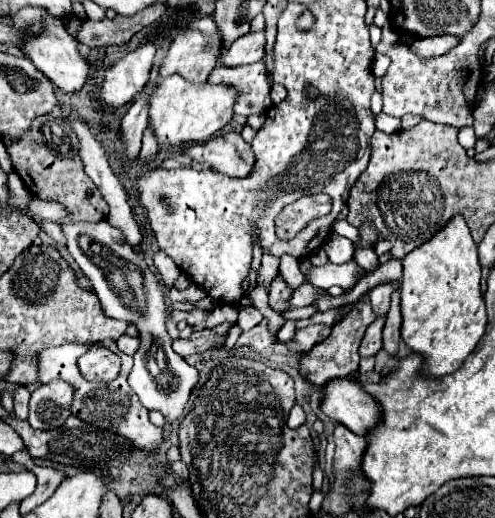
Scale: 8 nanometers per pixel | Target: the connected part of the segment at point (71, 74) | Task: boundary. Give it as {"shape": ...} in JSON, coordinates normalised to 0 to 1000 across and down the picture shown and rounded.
{"shape":[[[93,35],[93,66],[77,66],[77,73],[53,73],[53,81],[44,81],[40,97],[53,104],[53,112],[61,112],[69,120],[69,127],[93,147],[101,151],[101,158],[109,158],[109,166],[117,166],[129,178],[154,178],[170,166],[174,158],[174,143],[186,135],[182,124],[174,120],[170,108],[158,104],[158,77],[149,77],[125,50],[125,39],[117,35]]]}

